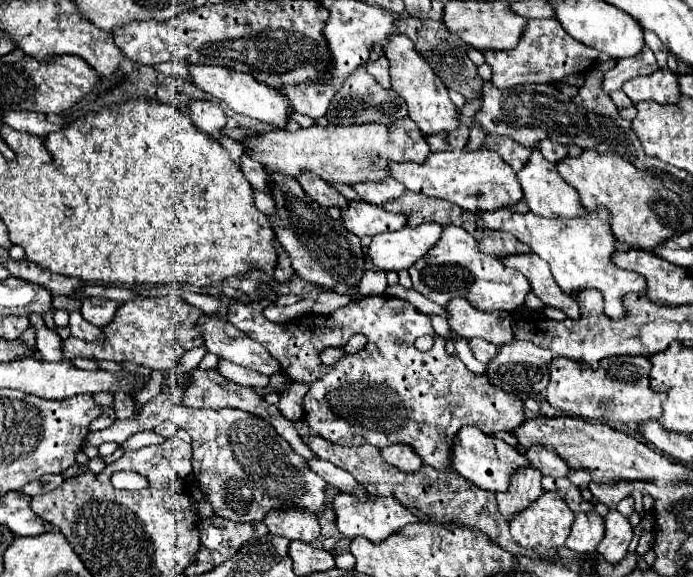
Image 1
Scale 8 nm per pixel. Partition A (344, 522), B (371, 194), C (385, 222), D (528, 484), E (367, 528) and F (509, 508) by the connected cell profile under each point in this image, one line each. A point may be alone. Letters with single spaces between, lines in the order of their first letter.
A E
B
C
D F

